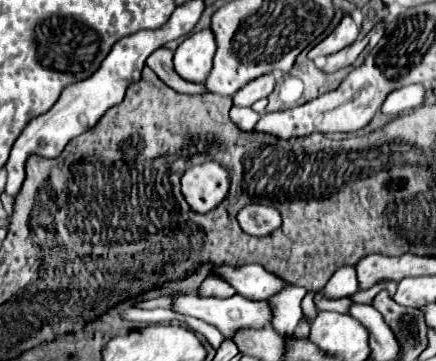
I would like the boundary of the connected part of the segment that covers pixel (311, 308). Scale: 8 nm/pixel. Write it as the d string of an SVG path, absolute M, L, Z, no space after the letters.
M309 292L309 294L303 298L303 302L301 302L305 320L307 320L309 324L311 324L311 322L315 320L315 316L317 316L317 308L315 308L315 304L313 304L313 294L315 294L315 292Z

